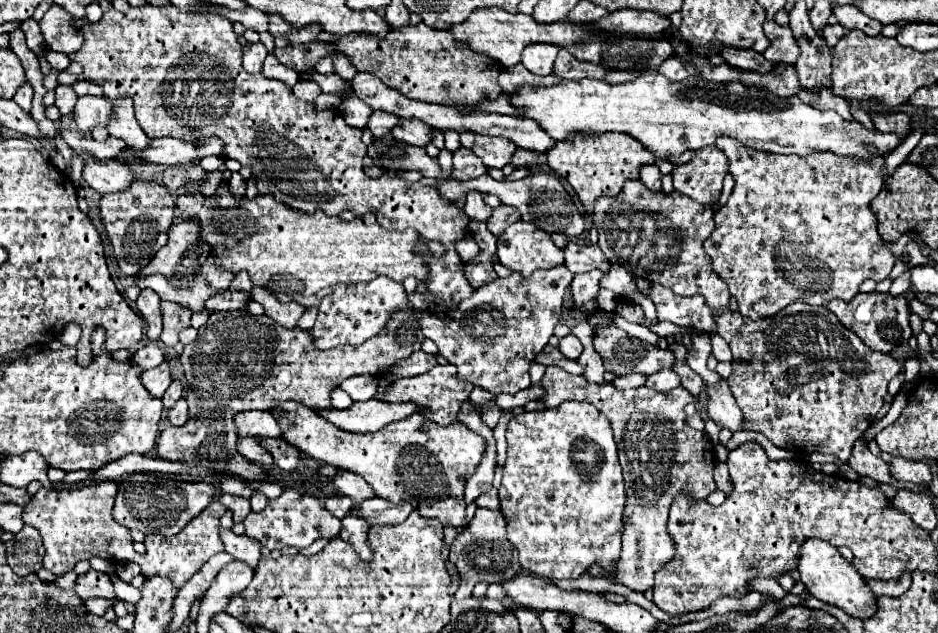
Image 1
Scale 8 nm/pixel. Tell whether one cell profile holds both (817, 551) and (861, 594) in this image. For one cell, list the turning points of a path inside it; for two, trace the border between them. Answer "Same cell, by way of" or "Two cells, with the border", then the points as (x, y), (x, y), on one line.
Same cell, by way of (836, 573)

